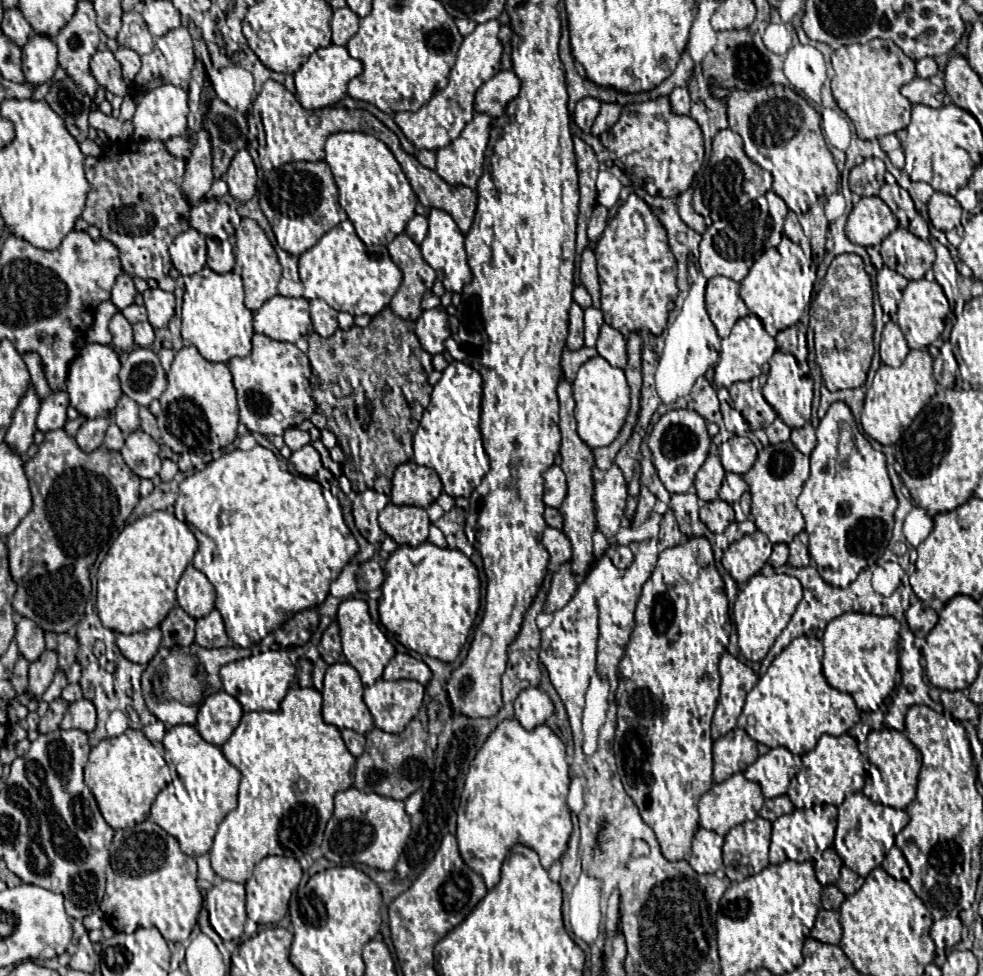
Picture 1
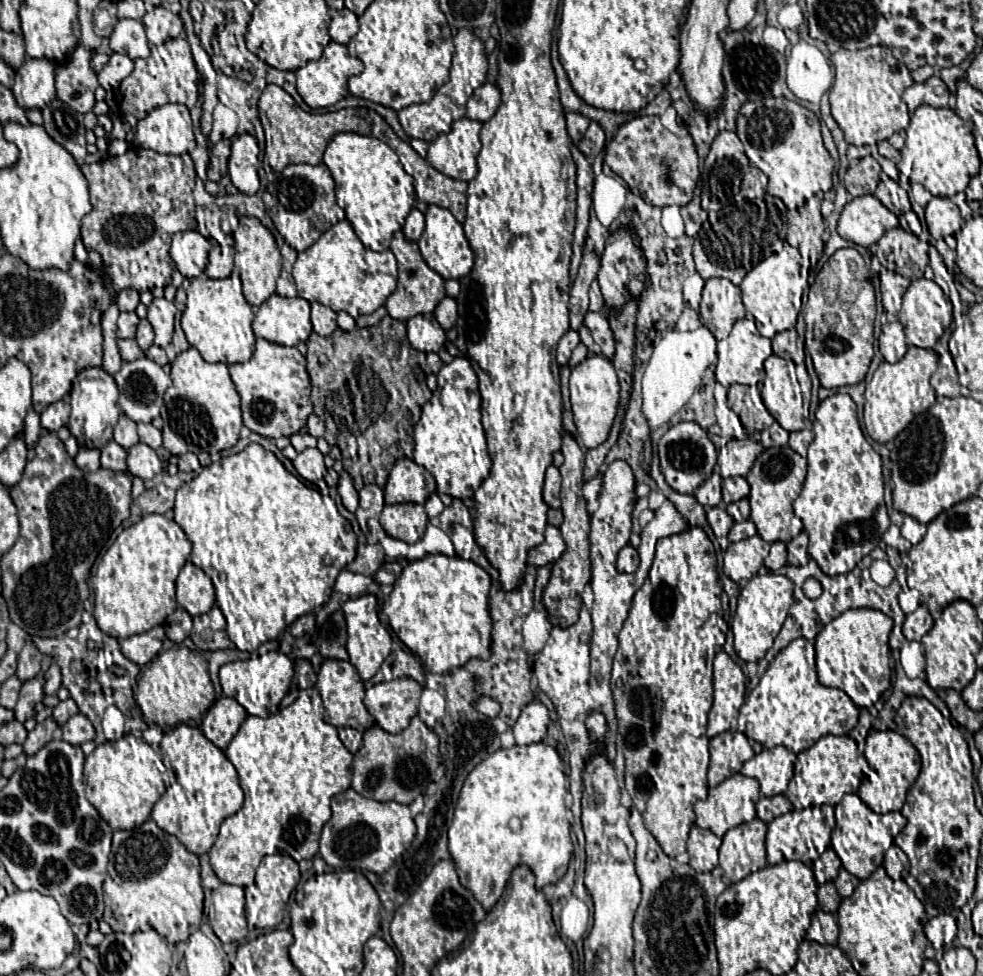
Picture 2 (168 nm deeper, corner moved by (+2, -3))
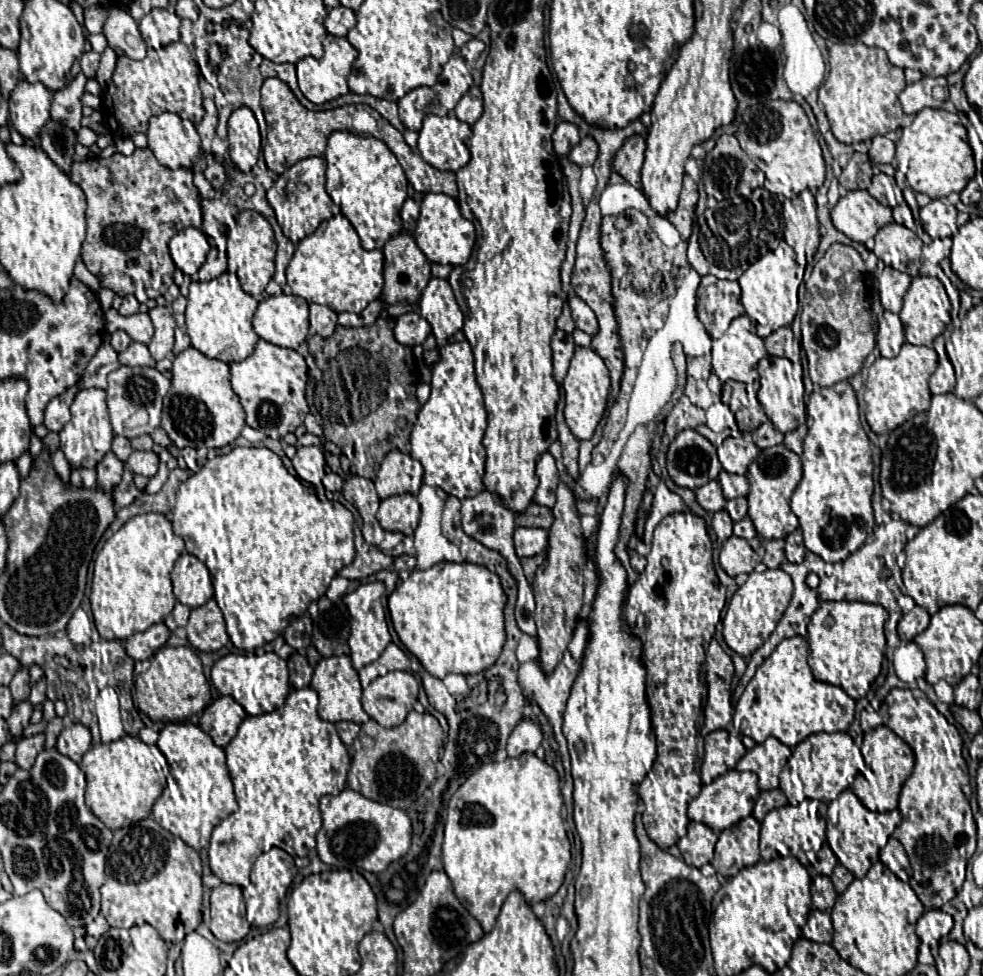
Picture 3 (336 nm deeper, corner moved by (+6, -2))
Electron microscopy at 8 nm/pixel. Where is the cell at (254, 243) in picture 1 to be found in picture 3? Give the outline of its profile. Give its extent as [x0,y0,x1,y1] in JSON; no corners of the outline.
[227,210,276,298]

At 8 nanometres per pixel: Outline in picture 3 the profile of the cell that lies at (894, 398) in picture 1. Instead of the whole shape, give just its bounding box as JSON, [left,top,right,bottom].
[864,342,938,434]

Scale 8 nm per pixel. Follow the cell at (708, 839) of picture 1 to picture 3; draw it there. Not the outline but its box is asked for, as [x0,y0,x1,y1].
[678,822,718,868]

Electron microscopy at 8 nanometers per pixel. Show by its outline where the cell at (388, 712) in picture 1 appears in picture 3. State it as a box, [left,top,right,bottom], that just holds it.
[362,672,418,728]

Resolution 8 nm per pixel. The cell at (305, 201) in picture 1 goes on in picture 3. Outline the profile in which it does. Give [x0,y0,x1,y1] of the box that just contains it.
[266,158,340,244]

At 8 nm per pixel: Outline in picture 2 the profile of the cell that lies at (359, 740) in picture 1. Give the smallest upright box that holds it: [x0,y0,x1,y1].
[338,727,362,753]

